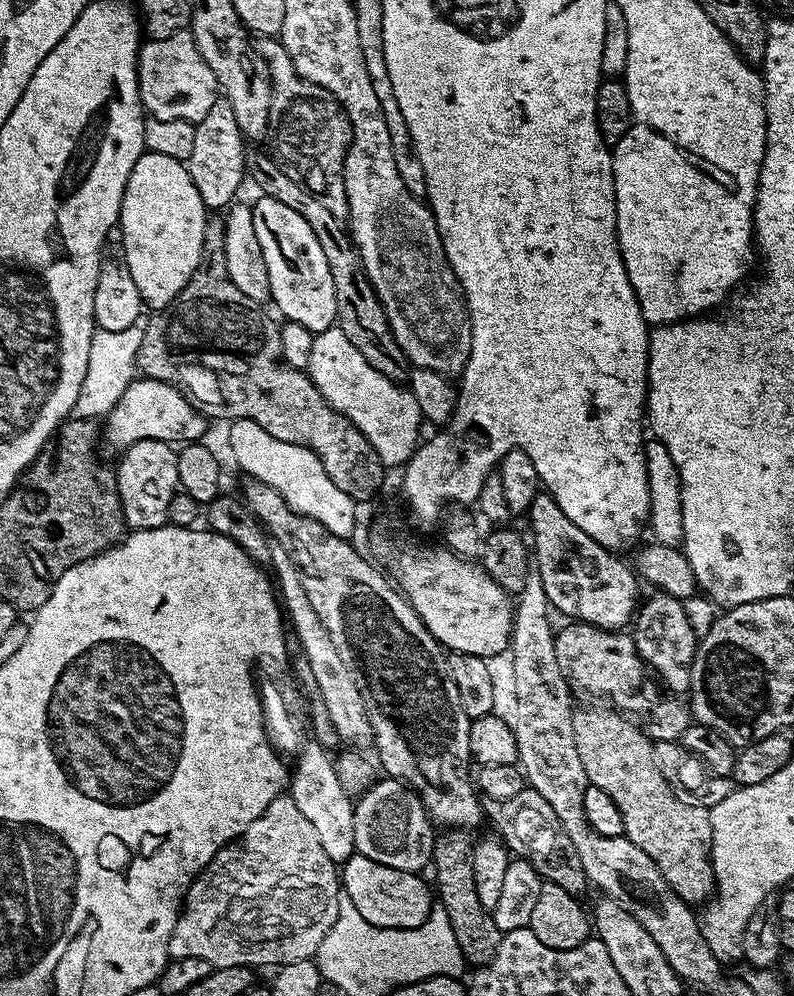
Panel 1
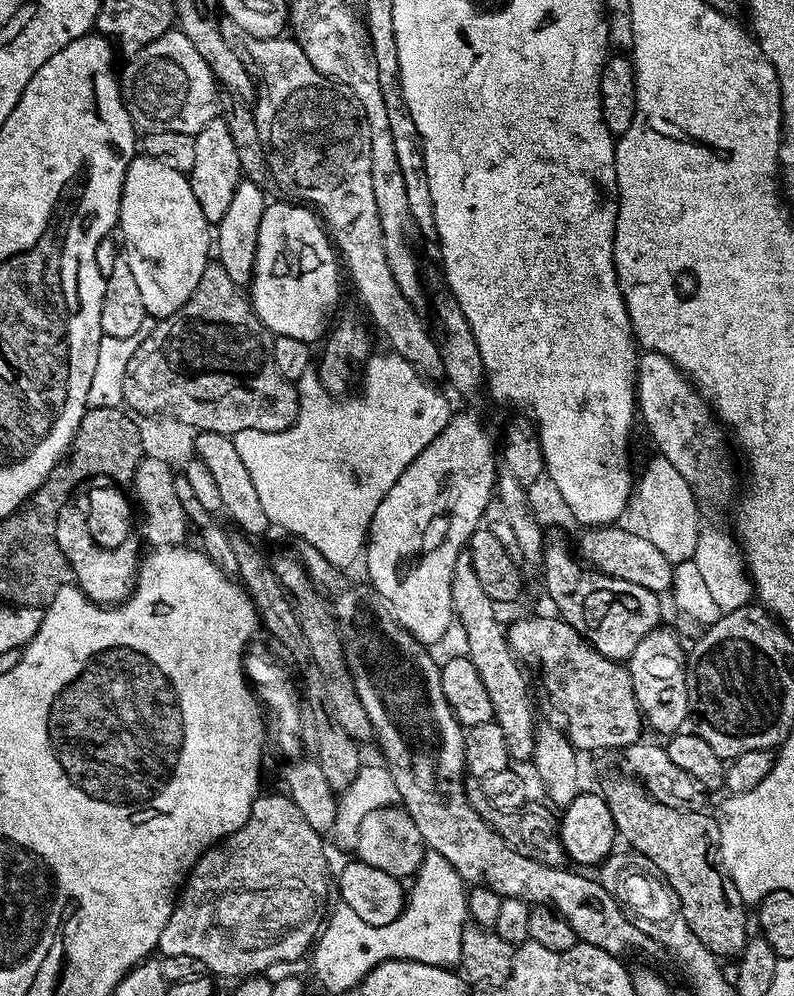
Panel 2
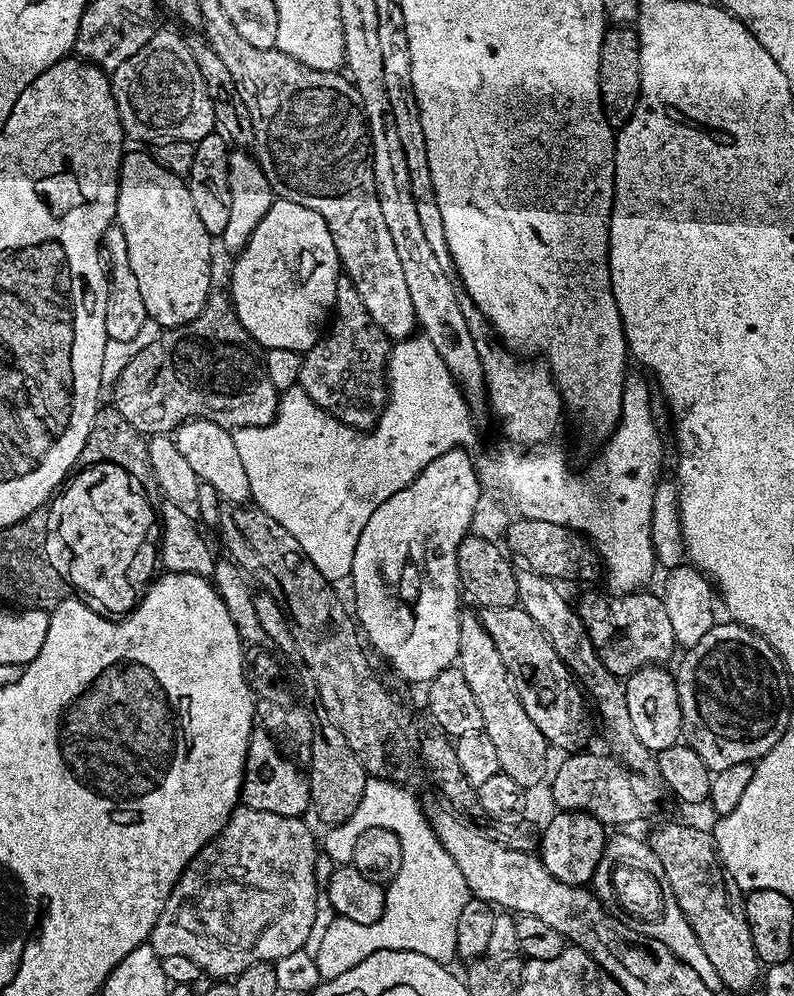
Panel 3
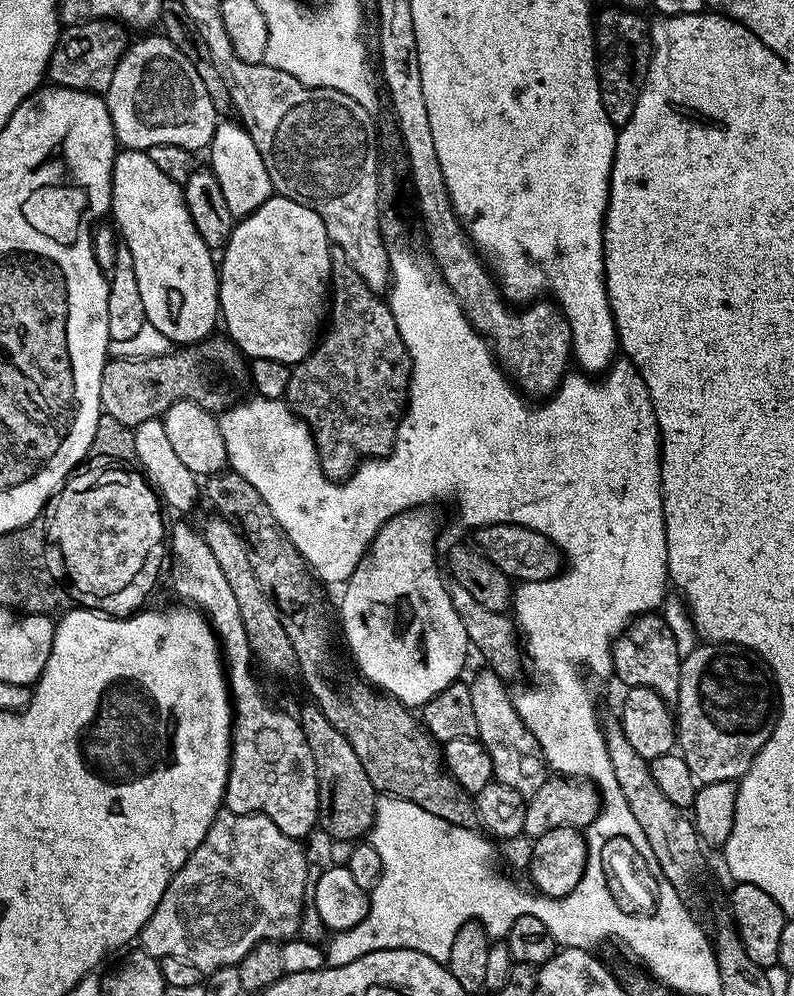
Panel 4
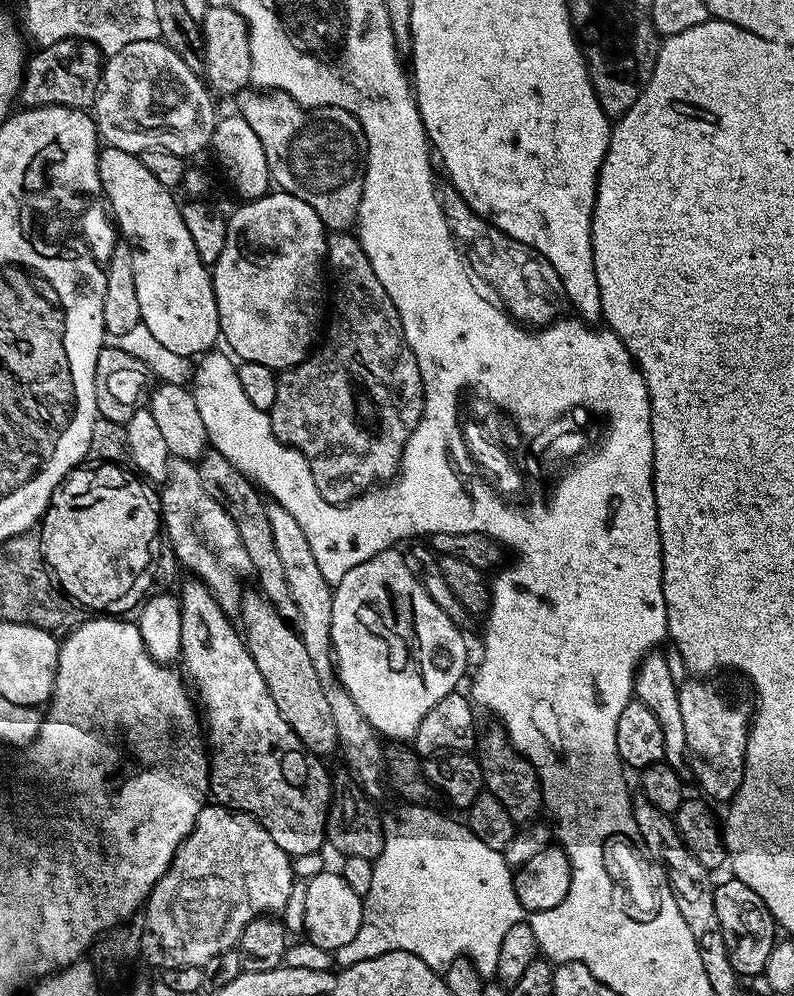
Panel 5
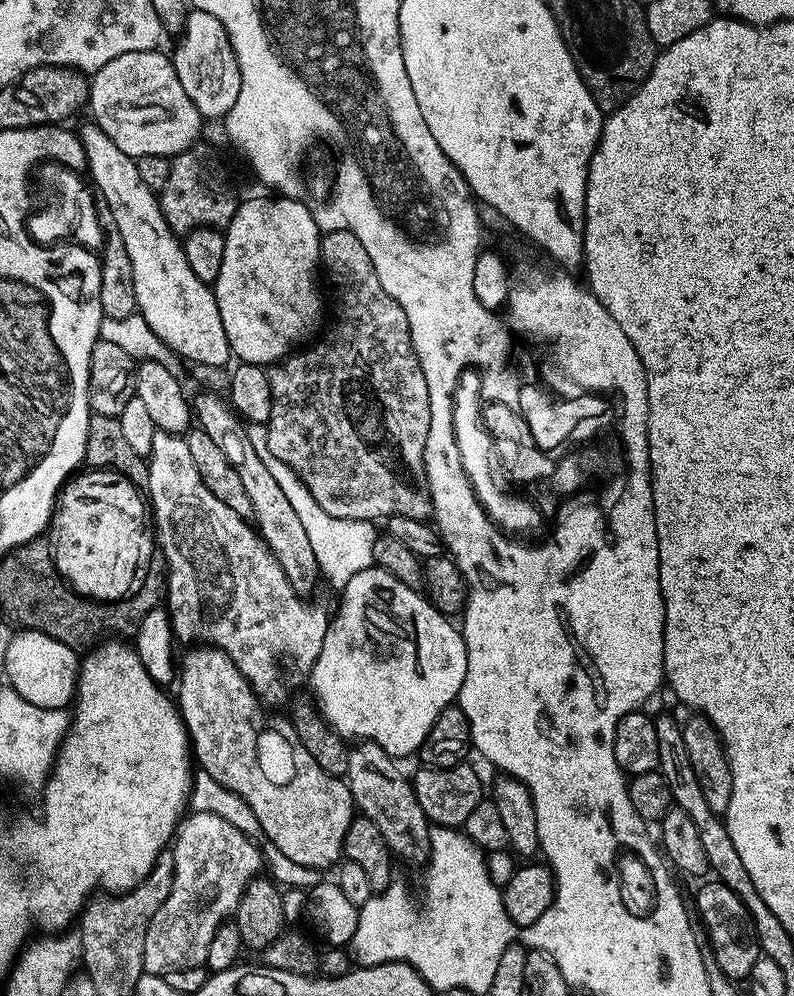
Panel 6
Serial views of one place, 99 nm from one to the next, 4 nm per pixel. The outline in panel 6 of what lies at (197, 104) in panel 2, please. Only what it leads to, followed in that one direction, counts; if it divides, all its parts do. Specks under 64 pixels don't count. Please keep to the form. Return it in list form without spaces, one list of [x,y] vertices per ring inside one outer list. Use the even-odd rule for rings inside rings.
[[[153,50],[121,54],[119,58],[114,58],[114,62],[106,62],[106,66],[95,72],[90,80],[88,104],[92,108],[91,119],[108,135],[110,142],[118,146],[118,150],[133,158],[146,154],[171,158],[185,152],[201,139],[202,118],[194,102],[190,102],[186,90],[182,90],[182,82],[178,82],[171,55],[164,53],[163,56],[162,53],[163,51]]]

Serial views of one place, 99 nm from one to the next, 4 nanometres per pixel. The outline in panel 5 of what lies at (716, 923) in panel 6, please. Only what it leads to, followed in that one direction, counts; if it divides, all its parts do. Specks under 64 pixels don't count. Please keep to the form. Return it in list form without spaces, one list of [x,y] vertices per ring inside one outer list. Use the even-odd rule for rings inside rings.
[[[727,879],[714,887],[714,914],[718,914],[718,926],[722,926],[722,942],[726,942],[726,954],[730,954],[730,966],[734,966],[737,977],[759,977],[766,966],[766,958],[770,958],[770,950],[776,945],[778,925],[762,898],[758,898],[746,882]]]

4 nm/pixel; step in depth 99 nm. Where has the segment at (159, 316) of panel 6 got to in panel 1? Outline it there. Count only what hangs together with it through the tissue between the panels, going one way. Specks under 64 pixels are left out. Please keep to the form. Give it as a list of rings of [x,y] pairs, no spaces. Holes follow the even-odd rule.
[[[144,151],[138,162],[134,162],[134,170],[126,182],[118,232],[124,235],[124,265],[130,270],[130,278],[134,278],[134,286],[138,286],[138,294],[149,309],[159,310],[170,306],[170,302],[174,302],[174,298],[178,298],[180,291],[190,282],[202,254],[205,223],[206,209],[185,161],[166,158],[166,154]]]

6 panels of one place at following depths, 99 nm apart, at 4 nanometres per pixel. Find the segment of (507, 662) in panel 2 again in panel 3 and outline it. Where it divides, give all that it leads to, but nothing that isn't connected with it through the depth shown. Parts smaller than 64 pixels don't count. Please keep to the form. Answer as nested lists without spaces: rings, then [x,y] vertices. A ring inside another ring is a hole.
[[[468,610],[460,613],[460,655],[458,666],[462,674],[466,674],[466,682],[478,702],[478,711],[482,713],[484,733],[494,742],[498,754],[498,766],[501,772],[505,772],[518,786],[525,790],[532,790],[535,784],[545,783],[549,775],[548,752],[550,745],[548,739],[534,726],[530,714],[522,707],[522,702],[516,693],[516,685],[512,682],[506,666],[494,646],[490,634],[486,632],[479,615],[475,611]]]

